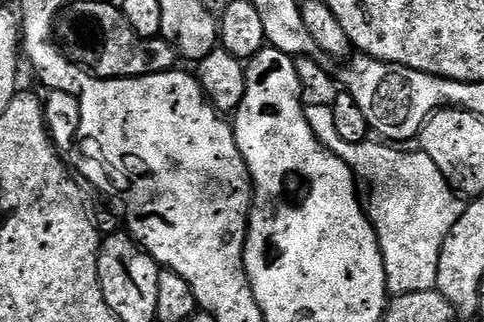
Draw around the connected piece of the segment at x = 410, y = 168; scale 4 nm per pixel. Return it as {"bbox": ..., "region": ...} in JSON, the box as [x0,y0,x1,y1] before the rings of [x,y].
{"bbox":[305,106,464,295],"region":[[[305,106],[306,119],[314,135],[321,140],[327,150],[333,152],[339,159],[344,160],[346,166],[354,172],[356,179],[362,183],[371,195],[366,195],[365,209],[375,231],[379,237],[381,256],[387,273],[387,289],[392,295],[412,294],[435,289],[437,280],[437,264],[441,260],[441,248],[457,220],[461,220],[464,199],[460,197],[452,186],[441,176],[437,164],[429,160],[429,156],[418,149],[400,148],[395,144],[384,144],[379,140],[368,140],[349,144],[337,135],[337,128],[333,123],[333,112],[330,107]]]}

